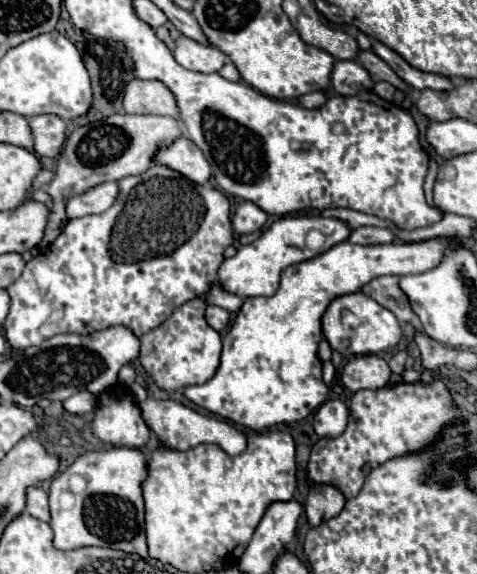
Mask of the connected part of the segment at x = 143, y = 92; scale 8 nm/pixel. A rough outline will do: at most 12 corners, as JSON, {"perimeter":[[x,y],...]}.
{"perimeter":[[132,79],[124,111],[178,119],[174,95],[160,81]]}

